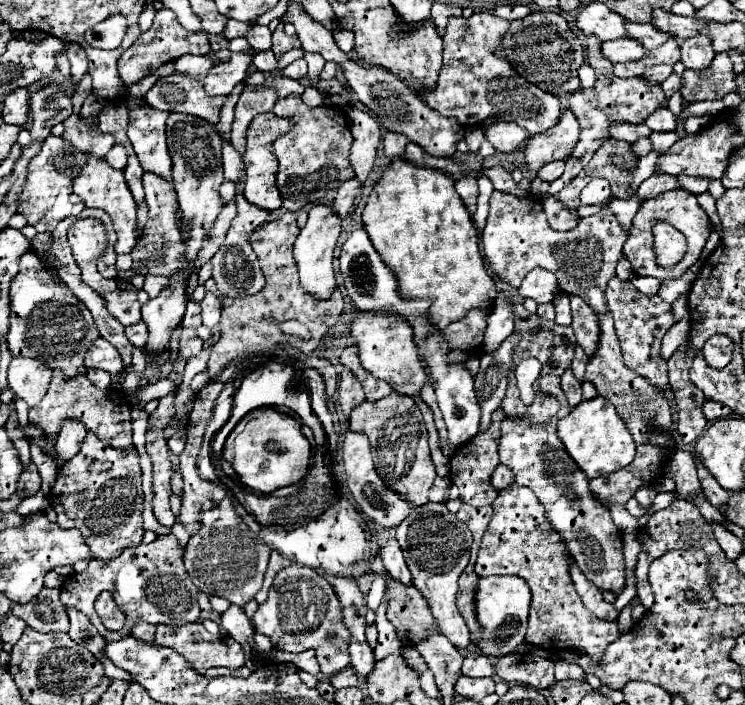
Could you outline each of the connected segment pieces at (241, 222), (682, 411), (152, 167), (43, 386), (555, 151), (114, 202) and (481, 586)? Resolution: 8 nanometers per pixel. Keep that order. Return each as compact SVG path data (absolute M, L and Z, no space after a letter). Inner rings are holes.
M239 193L235 197L235 205L237 205L237 215L231 221L231 227L229 227L229 233L227 233L227 239L225 239L225 245L211 259L211 263L213 263L213 279L215 279L217 287L219 287L219 293L223 293L227 297L253 295L253 293L259 293L263 289L263 285L265 285L265 277L261 273L257 255L251 249L251 245L249 245L249 235L259 225L263 225L263 223L269 221L269 213L271 211L247 203L247 199L243 197L243 193Z
M687 341L679 347L679 351L675 351L675 357L667 361L669 385L673 389L677 405L677 431L683 443L693 443L707 429L707 419L703 415L703 403L707 399L703 391L699 391L689 379L693 359L695 347Z
M127 97L127 107L131 107L131 125L127 135L143 171L155 173L173 183L173 163L165 143L165 121L169 113L155 111L141 97Z
M13 357L9 365L9 387L27 405L35 407L49 389L53 371L39 359Z
M565 109L557 127L527 137L523 155L529 173L535 177L545 163L567 159L577 141L579 141L579 123L575 115L571 115L571 109Z
M89 155L87 167L83 167L79 179L75 179L75 183L73 183L73 191L75 191L75 195L79 195L83 199L83 203L87 207L97 207L97 209L103 209L105 213L109 213L113 227L115 227L115 233L117 233L115 253L119 253L119 255L131 253L141 235L137 233L137 205L133 201L131 191L127 189L127 183L123 179L123 171L109 167L105 163L105 159L95 159L95 155Z
M481 577L475 589L475 615L483 629L479 651L487 657L505 657L525 641L531 591L519 577Z

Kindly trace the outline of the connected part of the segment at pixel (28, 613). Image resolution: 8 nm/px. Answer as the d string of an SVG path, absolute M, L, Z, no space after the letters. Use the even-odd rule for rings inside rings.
M43 587L41 593L35 599L31 599L27 605L13 605L11 613L23 619L29 627L33 627L39 633L69 629L65 607L59 601L59 589Z

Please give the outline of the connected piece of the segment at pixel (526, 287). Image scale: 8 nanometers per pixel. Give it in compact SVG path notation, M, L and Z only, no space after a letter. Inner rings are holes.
M533 269L517 289L519 297L533 299L535 303L551 303L557 295L559 287L555 283L555 275L543 269Z

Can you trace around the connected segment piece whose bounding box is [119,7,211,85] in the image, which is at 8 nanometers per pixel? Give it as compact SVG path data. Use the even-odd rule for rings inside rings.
M163 7L161 11L157 11L153 27L147 33L141 33L137 37L137 41L121 55L121 59L119 59L119 75L121 75L125 85L133 85L139 79L143 79L147 73L157 71L163 63L175 61L175 59L179 59L181 55L187 55L187 53L191 53L191 55L207 55L209 49L211 47L209 47L209 39L207 39L205 33L191 33L191 31L183 29L181 23L177 21L177 15L171 9Z

